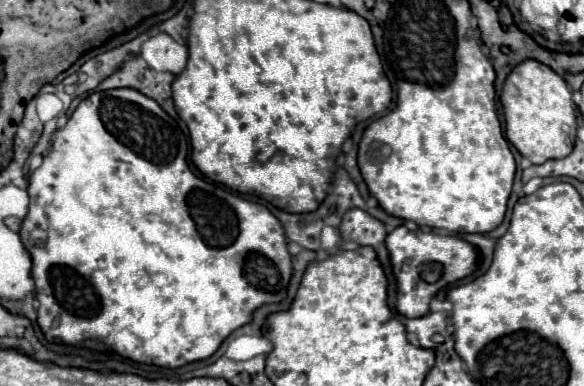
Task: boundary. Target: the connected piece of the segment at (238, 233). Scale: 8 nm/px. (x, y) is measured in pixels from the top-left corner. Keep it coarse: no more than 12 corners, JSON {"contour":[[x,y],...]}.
{"contour":[[90,93],[28,177],[48,341],[208,359],[292,263],[178,123]]}

